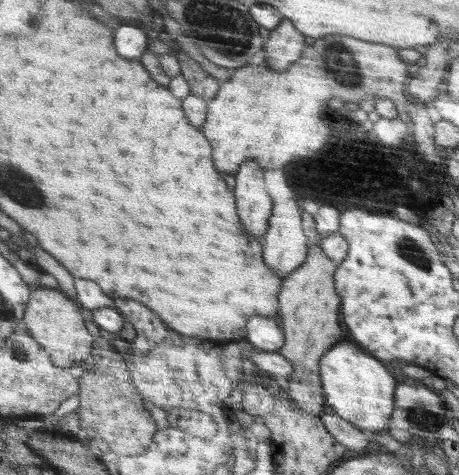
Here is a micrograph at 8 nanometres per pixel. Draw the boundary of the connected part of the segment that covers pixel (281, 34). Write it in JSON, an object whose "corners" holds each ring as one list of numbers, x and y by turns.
{"corners":[[289,20,269,32,271,38,266,40,265,53,261,59,275,72,283,72,302,57,302,50,307,46,306,36,297,32]]}

